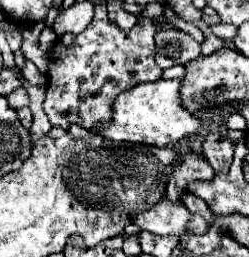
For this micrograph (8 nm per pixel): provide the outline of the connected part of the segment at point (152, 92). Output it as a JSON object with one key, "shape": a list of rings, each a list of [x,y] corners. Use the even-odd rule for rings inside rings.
{"shape":[[[159,79],[153,83],[141,83],[135,89],[121,93],[113,105],[113,123],[107,129],[103,129],[101,135],[113,141],[141,143],[151,147],[173,147],[181,139],[197,135],[203,121],[181,105],[179,89],[181,79]]]}

